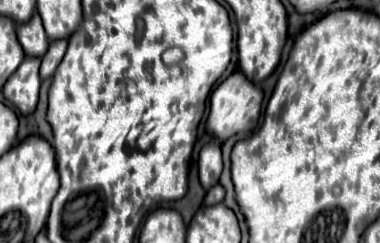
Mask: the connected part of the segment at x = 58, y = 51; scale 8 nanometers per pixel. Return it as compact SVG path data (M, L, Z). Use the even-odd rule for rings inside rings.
M53 40L49 44L49 50L41 58L41 78L43 80L53 76L53 72L57 70L57 66L61 64L61 60L65 56L65 50L67 50L67 40Z

